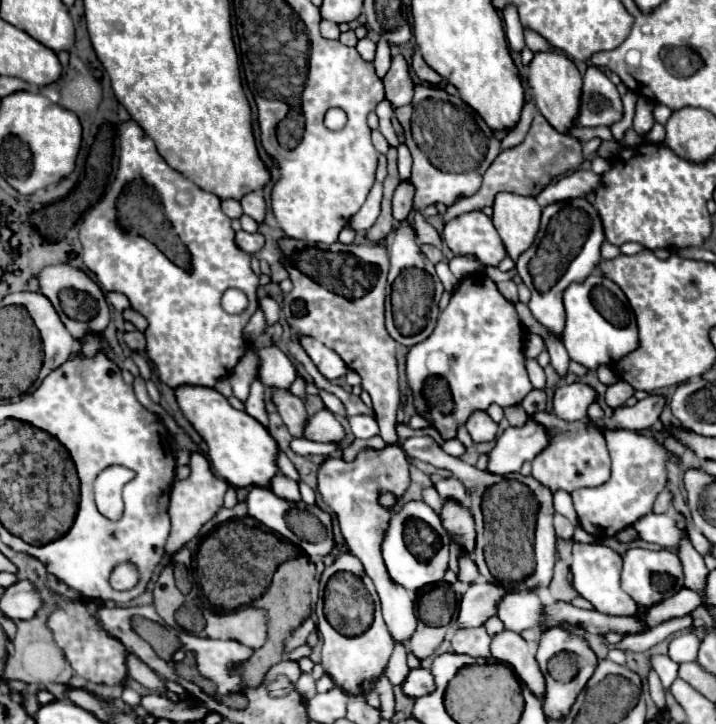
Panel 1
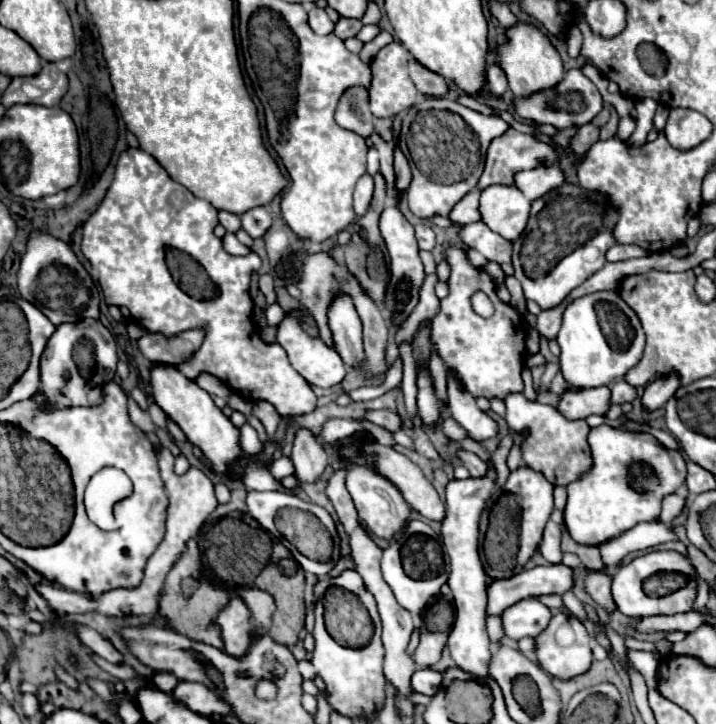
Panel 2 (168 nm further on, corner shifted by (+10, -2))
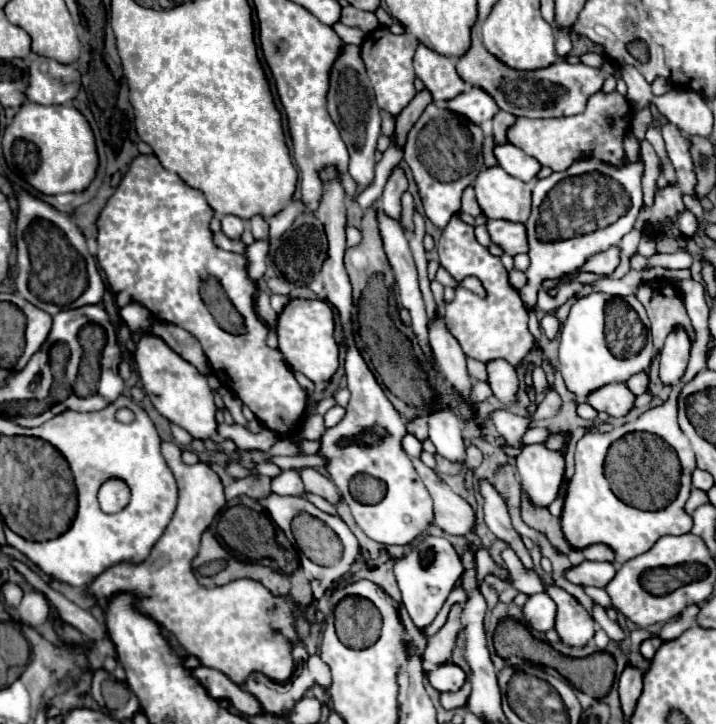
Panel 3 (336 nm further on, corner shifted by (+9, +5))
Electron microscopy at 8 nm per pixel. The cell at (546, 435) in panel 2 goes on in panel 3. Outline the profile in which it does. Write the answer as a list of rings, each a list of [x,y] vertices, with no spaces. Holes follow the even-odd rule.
[[[498,358],[486,364],[486,372],[488,372],[488,384],[494,396],[504,404],[514,404],[516,392],[518,392],[518,378],[516,378],[514,366]]]

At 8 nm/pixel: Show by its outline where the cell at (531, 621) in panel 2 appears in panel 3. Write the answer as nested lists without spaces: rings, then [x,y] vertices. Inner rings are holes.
[[[546,592],[530,596],[524,604],[524,620],[534,632],[548,632],[556,622],[556,604]]]

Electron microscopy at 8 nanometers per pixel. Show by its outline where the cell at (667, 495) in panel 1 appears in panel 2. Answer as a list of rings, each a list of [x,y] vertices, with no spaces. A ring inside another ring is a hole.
[[[671,493],[671,495],[667,495],[665,499],[663,499],[663,503],[661,503],[661,521],[665,523],[665,525],[671,525],[673,523],[673,519],[679,515],[679,511],[683,509],[683,505],[685,505],[685,499],[683,497],[679,497],[679,495],[675,495],[675,493]]]

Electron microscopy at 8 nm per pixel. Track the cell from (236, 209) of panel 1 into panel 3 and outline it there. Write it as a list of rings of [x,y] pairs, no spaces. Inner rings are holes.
[[[222,216],[222,232],[230,240],[240,240],[244,232],[244,222],[238,216]]]

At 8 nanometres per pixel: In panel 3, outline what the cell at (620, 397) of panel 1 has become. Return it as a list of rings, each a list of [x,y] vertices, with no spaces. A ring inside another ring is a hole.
[[[644,372],[634,374],[634,376],[626,382],[626,386],[628,386],[634,394],[644,394],[644,392],[648,390],[648,384],[650,384],[650,378],[648,378]]]

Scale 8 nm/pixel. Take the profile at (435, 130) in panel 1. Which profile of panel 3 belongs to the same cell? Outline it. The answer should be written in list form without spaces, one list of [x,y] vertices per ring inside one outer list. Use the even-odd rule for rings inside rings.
[[[430,104],[426,108],[426,114],[419,118],[408,132],[408,140],[404,144],[404,162],[408,164],[414,181],[418,184],[424,214],[436,228],[442,230],[448,220],[456,212],[460,212],[462,192],[480,172],[478,158],[483,141],[484,137],[478,125],[448,112],[446,108],[438,108],[436,104]]]

